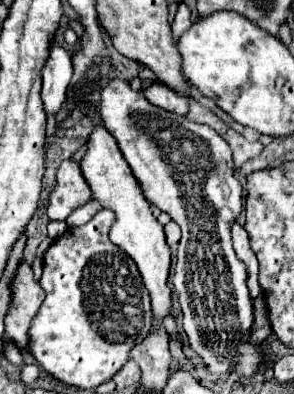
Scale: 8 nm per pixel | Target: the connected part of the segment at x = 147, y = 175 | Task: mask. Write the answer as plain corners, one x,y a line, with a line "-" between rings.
112,78
100,90
100,96
102,122
106,130
116,138
128,166
132,168
134,178
142,188
144,198
162,212
170,214
170,218
182,228
172,284
178,292
178,302
182,308
182,328
188,346
196,352
210,374
222,376
242,368
242,378
252,378
266,364
272,364
272,350
262,344
250,344
254,308
246,286
248,270
236,256
230,236
230,228
242,212
242,186
234,176
232,150
228,142
224,142
224,138
220,138
208,126
194,124
184,116
156,108
142,96
142,92
134,92
126,80

